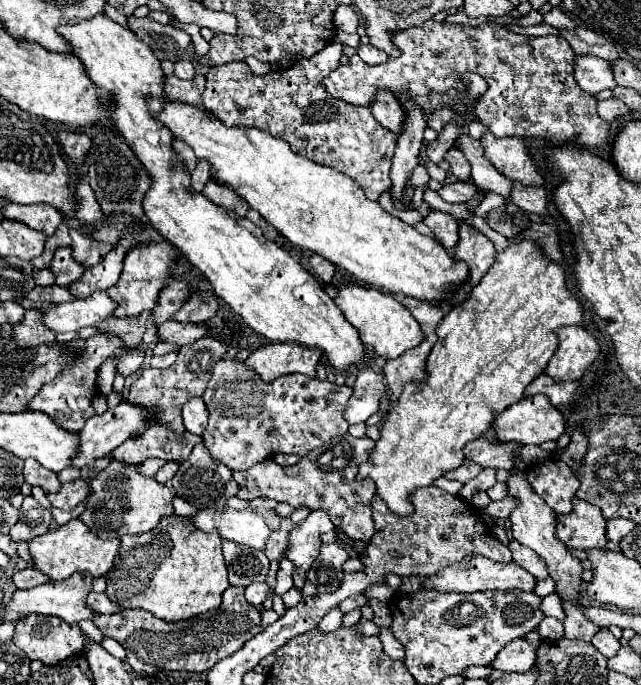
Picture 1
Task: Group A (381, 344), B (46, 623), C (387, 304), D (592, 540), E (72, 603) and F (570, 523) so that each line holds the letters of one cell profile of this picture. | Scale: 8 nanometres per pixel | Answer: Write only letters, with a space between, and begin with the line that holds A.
A C
B
D F
E

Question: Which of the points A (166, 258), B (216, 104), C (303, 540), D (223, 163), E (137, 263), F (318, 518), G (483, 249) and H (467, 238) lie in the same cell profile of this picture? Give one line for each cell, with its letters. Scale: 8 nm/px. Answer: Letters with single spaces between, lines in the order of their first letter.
A E
B
C F
D
G H

